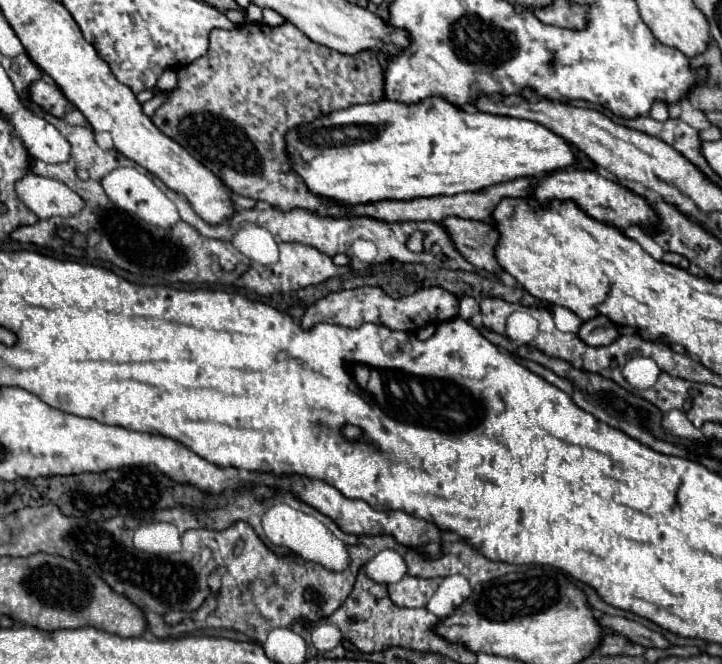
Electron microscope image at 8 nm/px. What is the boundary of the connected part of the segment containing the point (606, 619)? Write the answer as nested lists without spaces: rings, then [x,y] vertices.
[[[602,616],[600,618],[602,626],[606,630],[612,630],[612,632],[618,632],[622,636],[626,636],[628,640],[636,642],[636,644],[642,644],[646,648],[670,648],[672,644],[660,634],[660,632],[654,632],[638,622],[632,622],[628,618],[622,618],[622,616]]]

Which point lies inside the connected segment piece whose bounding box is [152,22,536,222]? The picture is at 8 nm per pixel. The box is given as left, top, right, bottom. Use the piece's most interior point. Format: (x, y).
(231, 107)

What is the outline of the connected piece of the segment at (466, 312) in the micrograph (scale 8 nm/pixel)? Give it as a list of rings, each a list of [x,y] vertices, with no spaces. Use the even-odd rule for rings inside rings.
[[[470,296],[460,298],[460,318],[470,320],[476,312],[480,312],[480,306],[478,306],[478,302],[474,298],[470,298]]]

